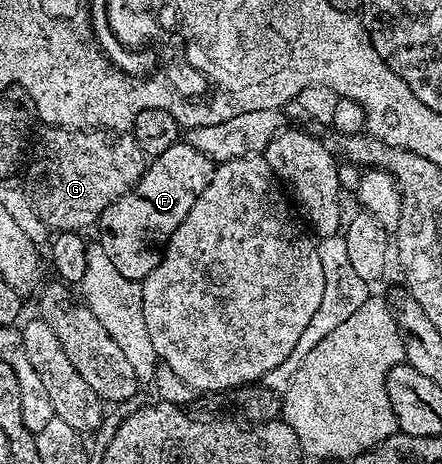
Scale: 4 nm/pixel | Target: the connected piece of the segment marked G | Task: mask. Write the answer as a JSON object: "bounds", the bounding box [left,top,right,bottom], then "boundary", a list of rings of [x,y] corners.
{"bounds":[26,128,149,232],"boundary":[[[55,128],[34,154],[26,167],[27,186],[31,189],[31,202],[39,218],[55,232],[83,232],[86,226],[94,227],[101,212],[121,196],[125,196],[141,180],[147,171],[149,159],[141,152],[134,133],[113,130],[64,130]]]}

